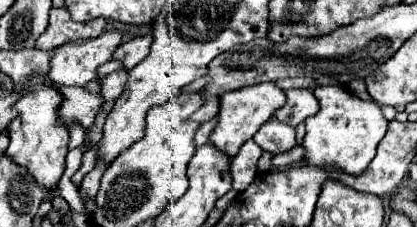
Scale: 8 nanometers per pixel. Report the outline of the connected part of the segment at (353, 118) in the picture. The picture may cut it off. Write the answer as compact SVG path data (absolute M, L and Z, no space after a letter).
M340 84L318 86L314 90L314 96L320 102L320 110L306 120L306 136L302 142L306 152L302 160L310 166L334 166L346 174L360 176L376 156L376 146L380 144L388 128L388 120L382 116L380 106L354 98Z

